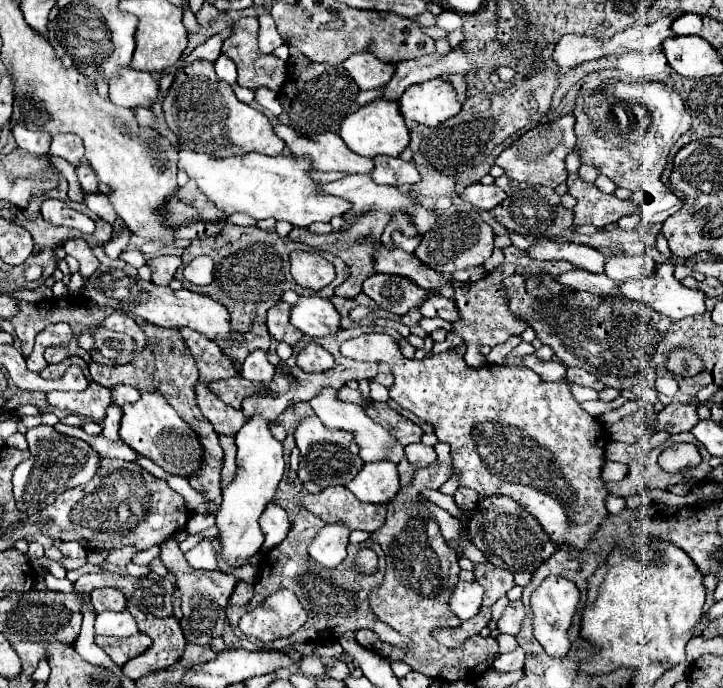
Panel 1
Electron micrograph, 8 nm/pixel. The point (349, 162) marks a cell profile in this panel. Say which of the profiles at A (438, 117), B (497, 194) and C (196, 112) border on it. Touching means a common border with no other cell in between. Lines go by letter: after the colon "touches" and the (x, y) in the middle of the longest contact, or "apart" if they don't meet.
A: apart
B: apart
C: touches (278, 136)

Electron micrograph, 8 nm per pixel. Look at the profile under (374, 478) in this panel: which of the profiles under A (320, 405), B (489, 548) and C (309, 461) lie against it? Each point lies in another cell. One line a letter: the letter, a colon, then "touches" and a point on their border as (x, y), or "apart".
A: touches (377, 461)
B: apart
C: touches (355, 475)

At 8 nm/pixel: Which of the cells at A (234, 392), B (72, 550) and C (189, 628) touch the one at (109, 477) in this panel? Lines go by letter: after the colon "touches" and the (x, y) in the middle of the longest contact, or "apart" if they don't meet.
A: apart
B: touches (76, 541)
C: touches (167, 538)

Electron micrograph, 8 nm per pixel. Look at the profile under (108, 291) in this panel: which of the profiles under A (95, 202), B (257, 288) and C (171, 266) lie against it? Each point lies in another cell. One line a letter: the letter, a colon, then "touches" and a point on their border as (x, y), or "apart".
A: apart
B: touches (220, 304)
C: touches (157, 284)

